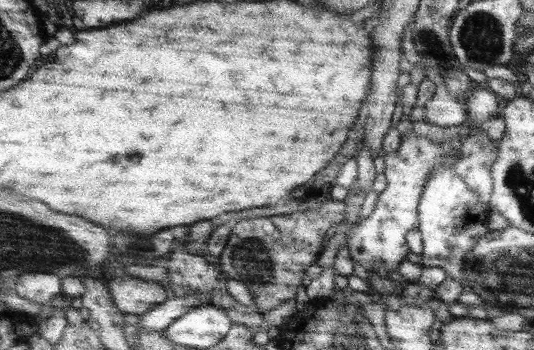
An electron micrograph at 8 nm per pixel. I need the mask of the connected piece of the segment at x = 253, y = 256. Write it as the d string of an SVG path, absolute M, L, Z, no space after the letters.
M330 199L318 208L306 208L294 214L242 220L235 224L230 241L218 258L219 266L231 279L245 284L255 301L253 308L261 313L270 312L286 300L296 298L306 266L316 260L329 228L344 219L344 208L344 201Z

